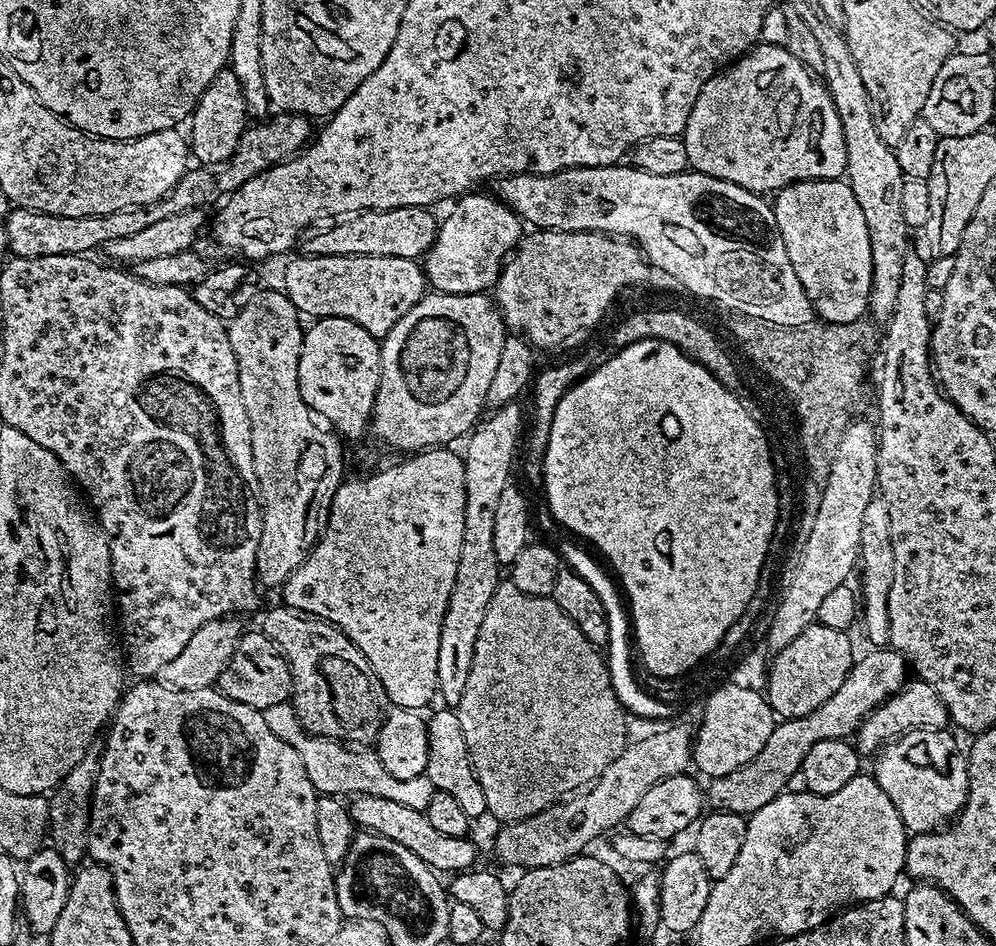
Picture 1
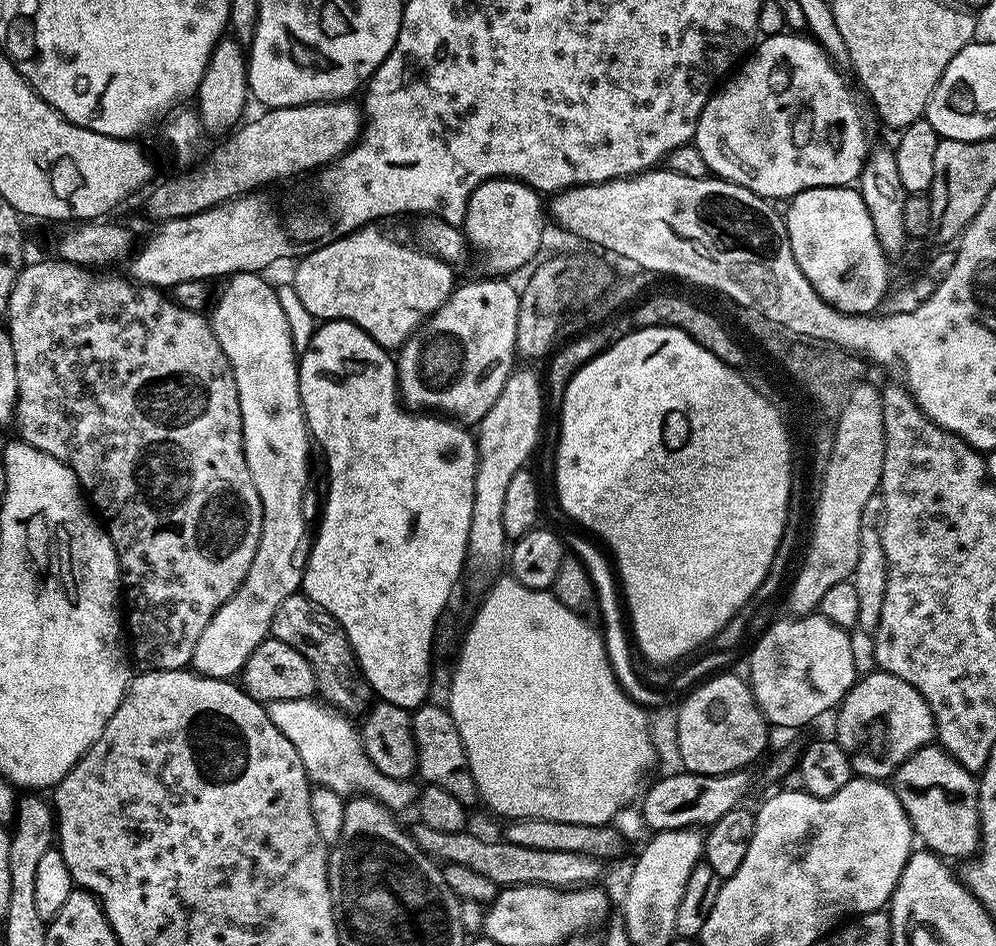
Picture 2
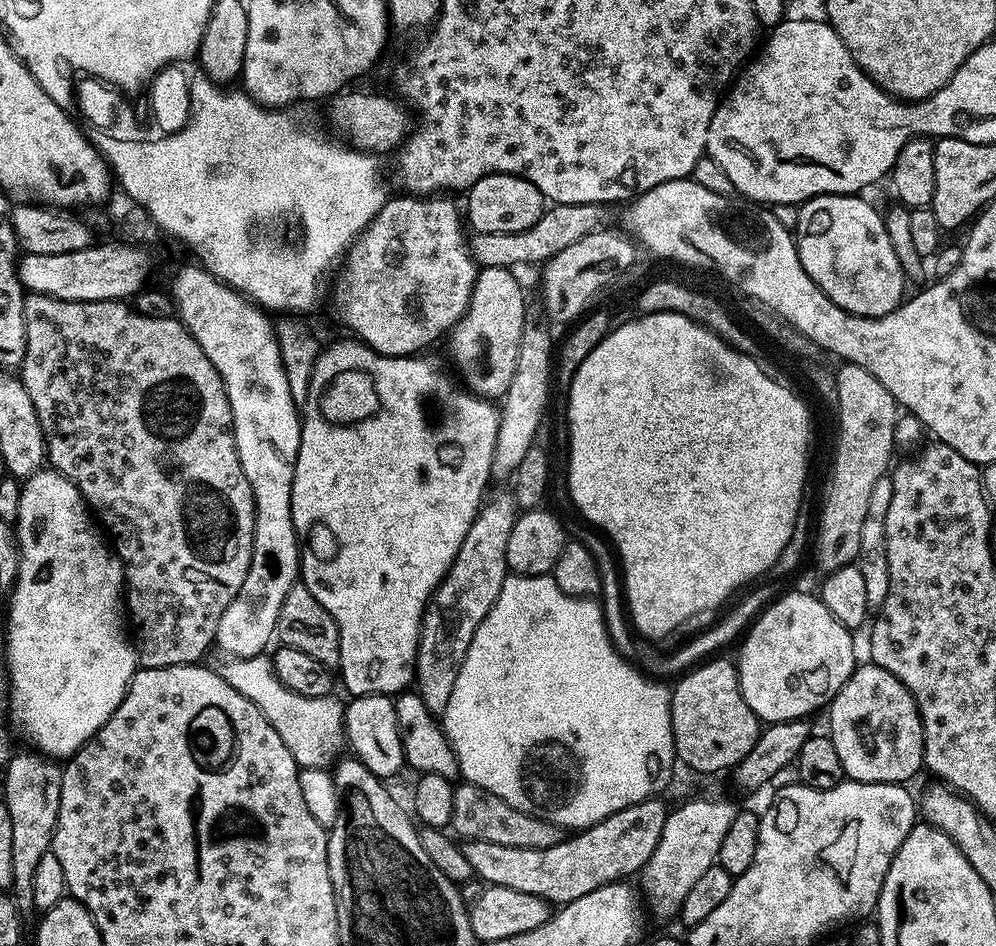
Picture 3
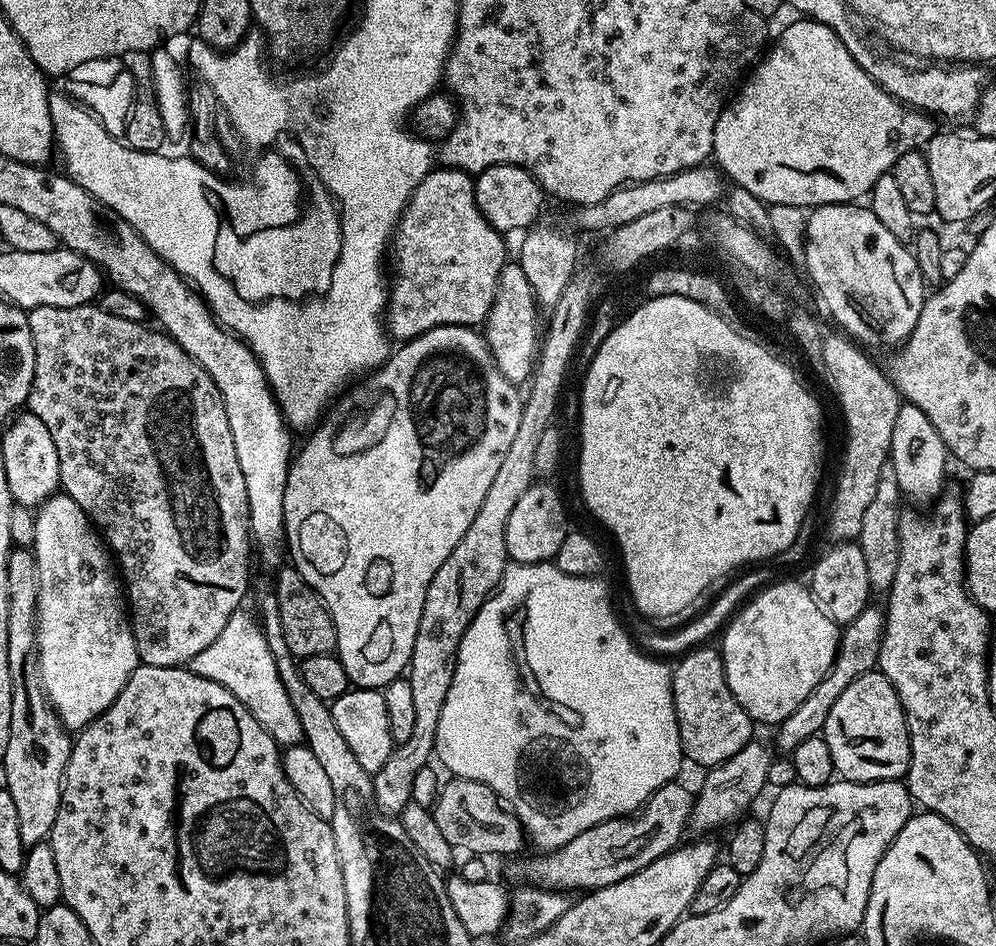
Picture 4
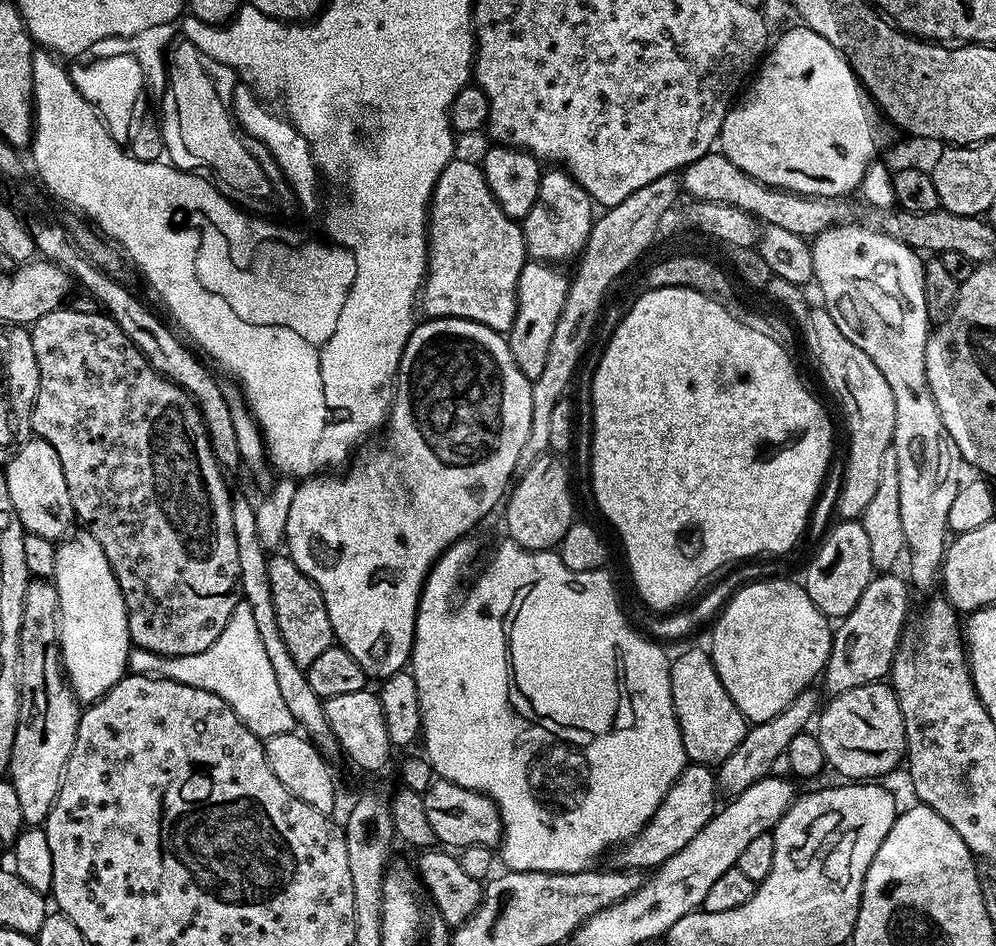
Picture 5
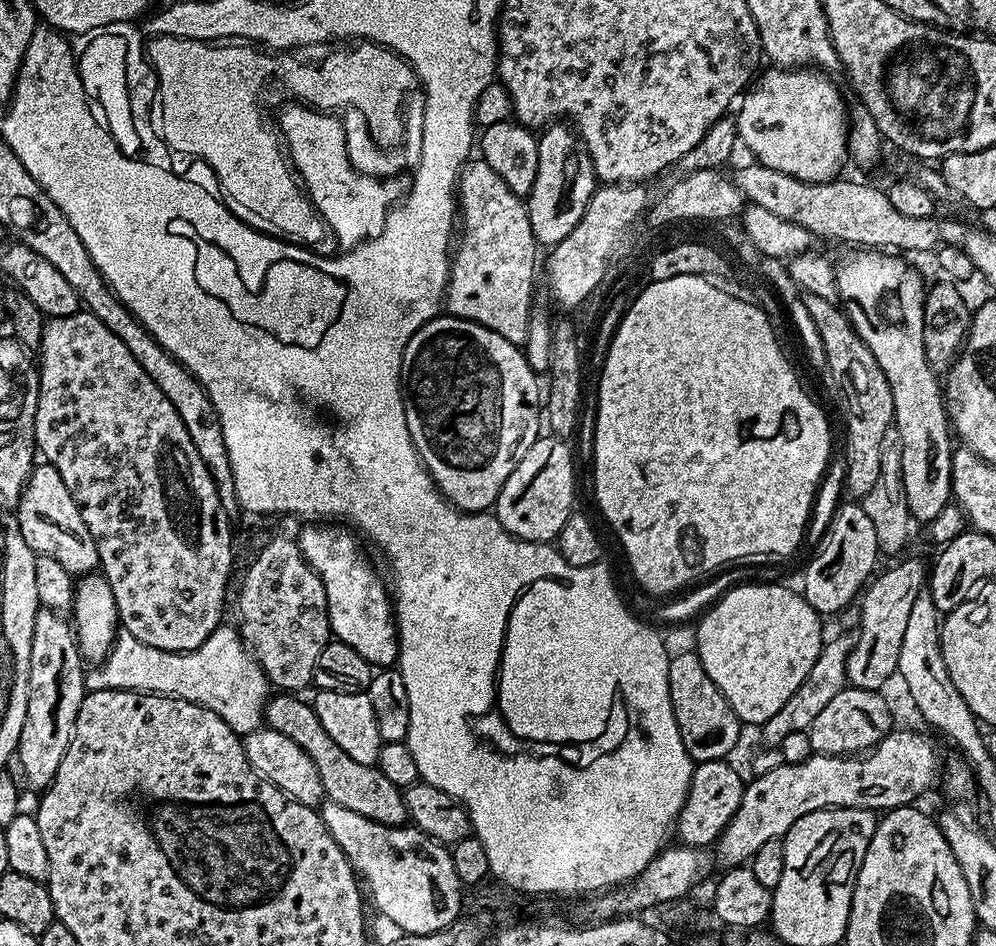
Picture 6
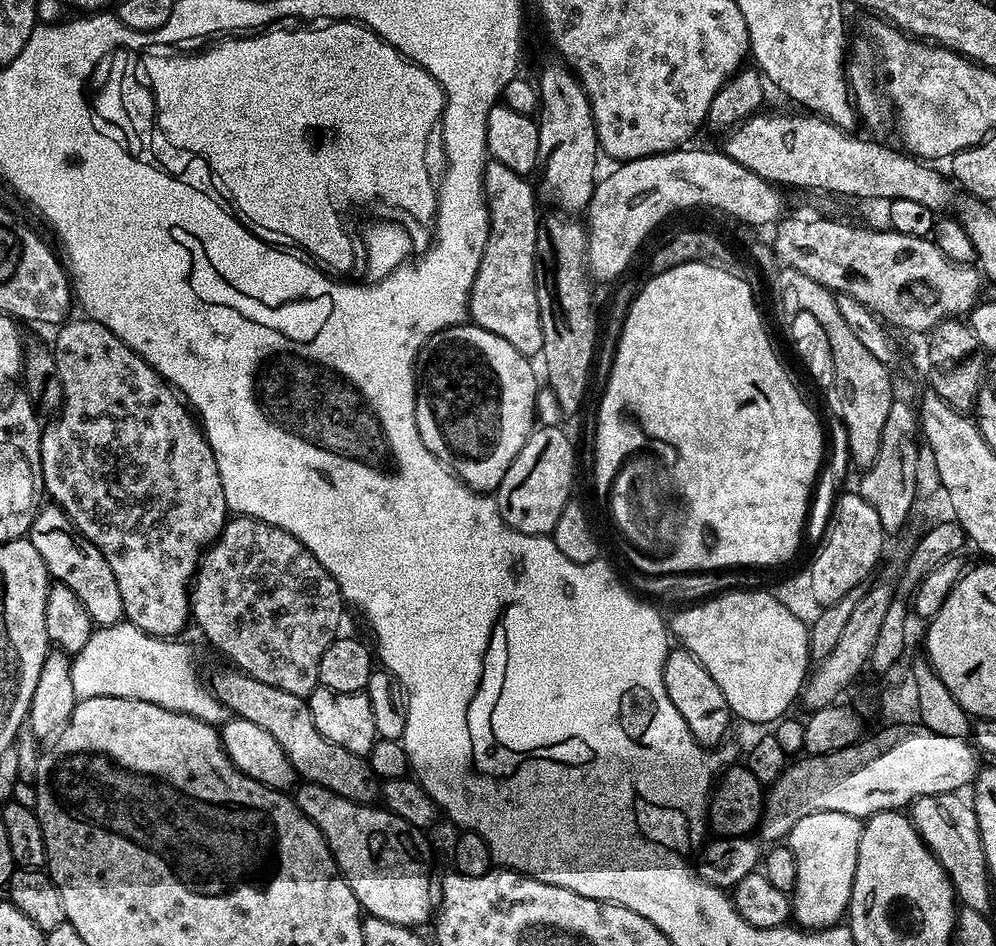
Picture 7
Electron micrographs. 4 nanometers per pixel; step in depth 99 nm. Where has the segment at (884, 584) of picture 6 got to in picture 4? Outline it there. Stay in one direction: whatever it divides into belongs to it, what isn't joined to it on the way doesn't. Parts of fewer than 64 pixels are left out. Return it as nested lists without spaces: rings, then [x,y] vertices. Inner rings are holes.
[[[869,606],[862,610],[862,614],[858,614],[858,618],[854,618],[854,622],[843,625],[840,644],[836,647],[836,657],[830,670],[824,675],[822,682],[818,682],[818,686],[810,690],[810,698],[806,698],[806,702],[802,702],[802,706],[798,706],[798,710],[794,710],[794,714],[790,714],[790,718],[783,720],[775,729],[777,749],[780,747],[784,754],[790,754],[799,744],[806,742],[806,738],[821,735],[826,718],[830,718],[830,709],[846,691],[846,686],[850,686],[854,678],[871,672],[877,667],[884,633],[884,614],[883,607]]]

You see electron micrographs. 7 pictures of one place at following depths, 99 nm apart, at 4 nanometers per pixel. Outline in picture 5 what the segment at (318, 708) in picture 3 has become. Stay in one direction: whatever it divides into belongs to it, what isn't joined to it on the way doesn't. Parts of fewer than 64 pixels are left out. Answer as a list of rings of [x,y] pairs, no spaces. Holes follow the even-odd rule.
[[[243,599],[234,606],[234,614],[230,614],[230,622],[226,622],[222,634],[218,634],[218,638],[214,638],[206,650],[198,654],[167,657],[148,652],[145,648],[133,647],[128,653],[128,667],[137,676],[161,676],[163,680],[182,682],[186,686],[218,694],[218,698],[222,698],[222,702],[226,702],[226,706],[238,714],[246,730],[260,737],[261,741],[296,728],[294,714],[290,714],[278,690],[278,681],[274,678],[270,658],[266,658],[262,638],[258,638],[254,614]]]

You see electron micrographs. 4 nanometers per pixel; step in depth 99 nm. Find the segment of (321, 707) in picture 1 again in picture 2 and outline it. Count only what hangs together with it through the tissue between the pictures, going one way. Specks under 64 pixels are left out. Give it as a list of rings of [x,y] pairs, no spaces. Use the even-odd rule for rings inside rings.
[[[303,591],[296,592],[278,610],[272,619],[271,639],[286,642],[286,646],[294,646],[310,662],[316,675],[316,691],[323,703],[333,707],[341,714],[356,718],[367,713],[374,700],[372,687],[360,670],[360,663],[348,641],[348,636],[341,630],[336,619],[329,612],[322,610]]]

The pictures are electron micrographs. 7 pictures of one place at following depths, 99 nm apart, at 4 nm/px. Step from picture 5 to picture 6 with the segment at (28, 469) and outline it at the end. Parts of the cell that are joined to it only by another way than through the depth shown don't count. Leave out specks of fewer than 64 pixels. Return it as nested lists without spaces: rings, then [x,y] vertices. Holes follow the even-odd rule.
[[[42,462],[33,467],[16,510],[20,533],[32,552],[58,560],[73,576],[87,575],[99,567],[97,544],[93,535],[88,531],[62,476],[52,464]]]

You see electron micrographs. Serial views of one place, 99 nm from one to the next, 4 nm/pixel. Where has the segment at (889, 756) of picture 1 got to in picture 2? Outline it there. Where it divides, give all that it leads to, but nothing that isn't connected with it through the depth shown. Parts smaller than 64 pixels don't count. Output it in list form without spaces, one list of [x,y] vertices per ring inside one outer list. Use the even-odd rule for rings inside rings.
[[[935,743],[927,744],[920,748],[891,777],[891,787],[896,796],[902,802],[906,810],[908,820],[912,824],[912,831],[918,837],[925,849],[931,850],[941,858],[948,856],[964,856],[971,858],[976,855],[980,846],[980,789],[978,780],[973,773],[966,769],[955,760],[945,748],[937,746]]]

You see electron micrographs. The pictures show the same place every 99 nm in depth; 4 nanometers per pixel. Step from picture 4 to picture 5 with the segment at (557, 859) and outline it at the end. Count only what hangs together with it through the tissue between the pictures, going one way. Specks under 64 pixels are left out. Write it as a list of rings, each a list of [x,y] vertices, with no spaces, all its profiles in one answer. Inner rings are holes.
[[[689,763],[682,770],[682,774],[670,786],[664,801],[654,810],[650,822],[640,829],[634,838],[619,845],[615,849],[615,867],[620,870],[655,870],[666,862],[666,858],[674,858],[706,822],[712,820],[718,810],[718,776],[709,765]]]

